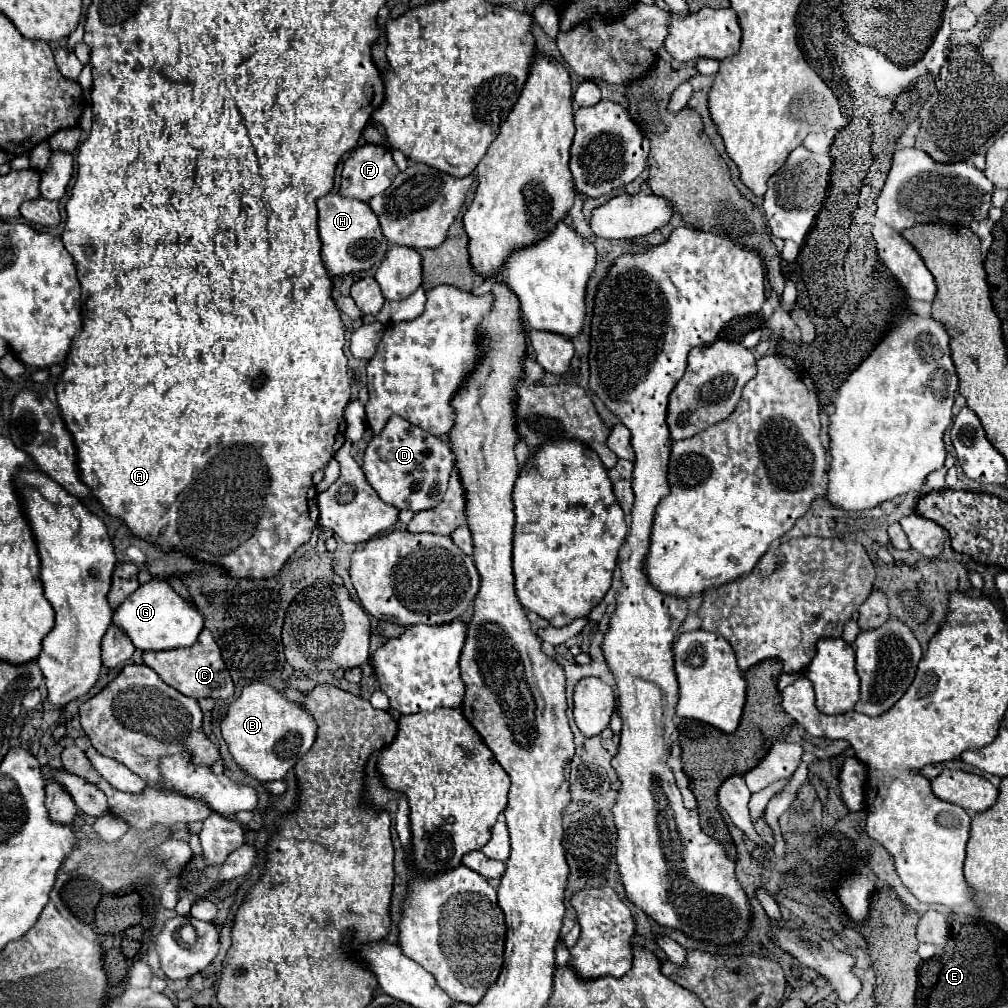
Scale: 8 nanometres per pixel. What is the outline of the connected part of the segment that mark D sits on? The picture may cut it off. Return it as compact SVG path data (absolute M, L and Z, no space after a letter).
M397 415L391 417L385 429L369 441L363 455L363 473L369 485L385 503L397 507L399 511L409 509L419 513L437 507L447 491L451 471L453 453L449 445Z

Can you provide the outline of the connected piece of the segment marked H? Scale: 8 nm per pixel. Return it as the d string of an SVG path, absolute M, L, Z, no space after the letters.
M327 193L317 201L319 209L319 239L323 243L323 265L331 275L353 275L379 265L389 249L387 239L381 233L379 219L369 203L341 197L339 193Z

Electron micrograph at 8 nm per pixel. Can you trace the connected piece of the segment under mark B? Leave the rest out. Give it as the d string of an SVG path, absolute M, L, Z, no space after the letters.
M251 683L229 705L221 721L221 735L233 761L257 781L279 781L311 749L315 741L315 721L297 703L287 701L273 687Z

